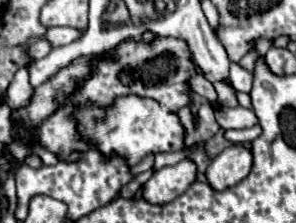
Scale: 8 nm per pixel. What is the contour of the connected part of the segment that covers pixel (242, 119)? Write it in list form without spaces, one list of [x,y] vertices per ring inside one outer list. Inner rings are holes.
[[[236,107],[236,109],[220,109],[220,111],[226,111],[226,113],[220,113],[220,119],[218,119],[218,111],[216,111],[216,121],[224,125],[224,129],[242,129],[242,127],[252,127],[256,123],[256,115],[252,109]],[[222,115],[226,115],[226,121],[222,119]]]

